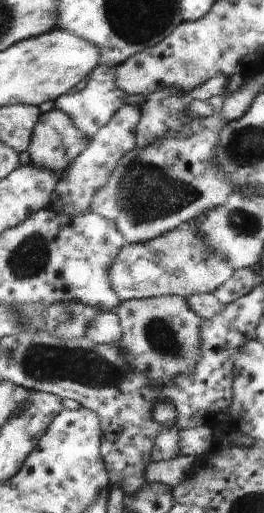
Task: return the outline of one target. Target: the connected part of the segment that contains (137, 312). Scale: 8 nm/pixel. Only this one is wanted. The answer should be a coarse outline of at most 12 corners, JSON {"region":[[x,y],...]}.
{"region":[[178,295],[126,299],[121,349],[155,387],[191,376],[203,318]]}

